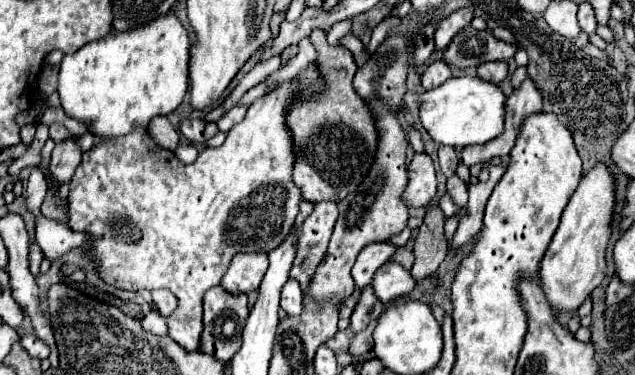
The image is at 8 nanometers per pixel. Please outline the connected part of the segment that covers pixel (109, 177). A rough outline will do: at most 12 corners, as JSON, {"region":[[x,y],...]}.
{"region":[[310,63],[184,165],[148,127],[102,139],[68,227],[116,289],[202,295],[270,253],[302,201],[284,123]]}

